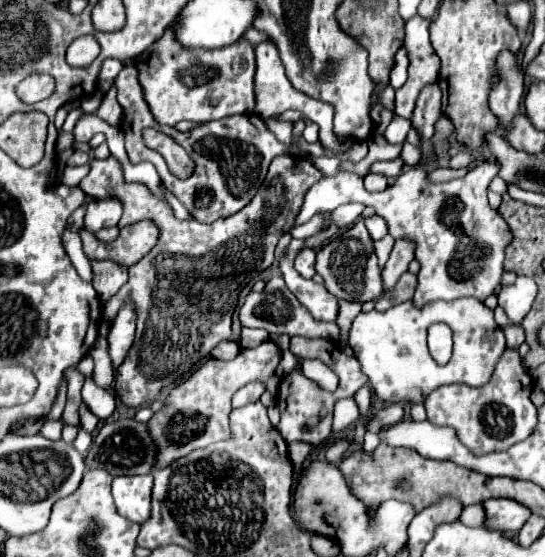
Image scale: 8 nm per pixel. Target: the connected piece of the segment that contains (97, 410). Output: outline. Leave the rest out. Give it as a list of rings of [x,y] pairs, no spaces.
[[[85,378],[81,396],[88,410],[96,414],[100,420],[106,420],[116,408],[116,398],[110,392],[98,388],[92,378]]]

